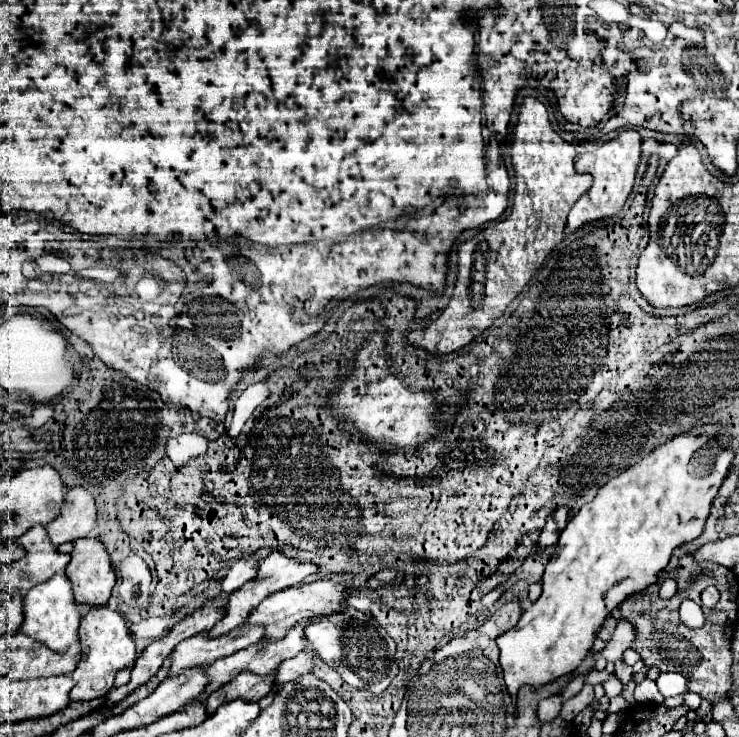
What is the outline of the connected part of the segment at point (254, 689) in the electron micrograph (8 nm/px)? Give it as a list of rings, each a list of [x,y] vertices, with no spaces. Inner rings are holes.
[[[244,673],[238,675],[236,679],[232,679],[232,683],[226,683],[224,687],[220,687],[220,691],[216,691],[216,695],[212,695],[212,699],[208,699],[206,703],[206,711],[208,715],[214,715],[216,709],[224,703],[242,699],[246,703],[252,701],[260,701],[272,687],[272,675],[252,675],[252,673]]]

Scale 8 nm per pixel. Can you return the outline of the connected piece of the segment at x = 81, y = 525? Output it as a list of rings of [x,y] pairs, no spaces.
[[[70,487],[66,491],[64,507],[60,515],[46,525],[46,531],[54,545],[86,537],[96,527],[96,501],[84,487]]]

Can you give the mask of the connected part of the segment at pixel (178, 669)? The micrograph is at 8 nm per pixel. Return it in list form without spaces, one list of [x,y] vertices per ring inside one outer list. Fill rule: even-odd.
[[[230,631],[216,639],[210,639],[208,633],[188,637],[176,645],[170,653],[168,677],[178,677],[184,669],[208,667],[216,659],[232,655],[244,647],[250,647],[260,639],[260,631]]]

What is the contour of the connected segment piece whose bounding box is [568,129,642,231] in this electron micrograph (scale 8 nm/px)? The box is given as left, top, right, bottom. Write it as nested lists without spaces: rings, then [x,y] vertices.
[[[624,129],[618,133],[618,137],[598,143],[598,147],[594,151],[584,153],[576,159],[576,171],[590,173],[594,177],[594,183],[588,189],[588,193],[584,193],[582,199],[578,199],[578,203],[574,203],[574,207],[570,209],[570,213],[568,213],[570,231],[574,231],[594,219],[614,217],[622,209],[622,205],[628,199],[632,185],[634,185],[634,175],[636,175],[638,161],[640,161],[640,143],[642,143],[642,137],[638,131]]]

